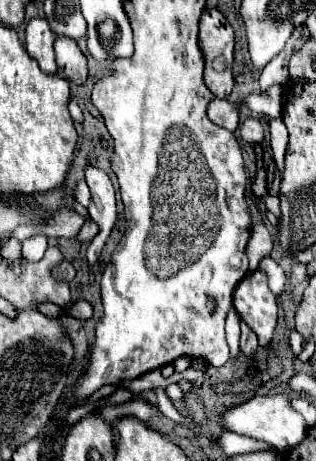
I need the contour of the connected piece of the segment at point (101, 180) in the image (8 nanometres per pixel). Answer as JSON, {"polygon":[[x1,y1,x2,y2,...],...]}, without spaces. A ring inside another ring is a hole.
{"polygon":[[92,163,86,165,86,181,92,193,92,203,88,207,90,219,98,225,98,235,90,241,88,253,86,253,88,263,94,265,116,223,116,195,114,195,110,177,102,169,94,167]]}

